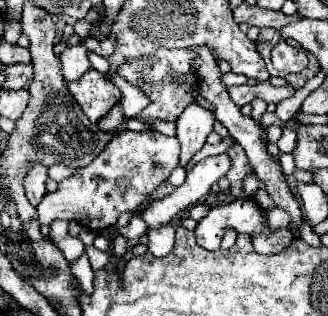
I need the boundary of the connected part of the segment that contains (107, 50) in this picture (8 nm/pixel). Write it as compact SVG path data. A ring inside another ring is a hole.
M111 34L108 41L109 42L97 42L95 38L90 36L89 38L87 38L87 40L85 40L85 46L87 46L87 48L89 48L89 50L91 50L92 52L95 52L96 54L108 60L115 51L115 46L117 43L115 34Z

